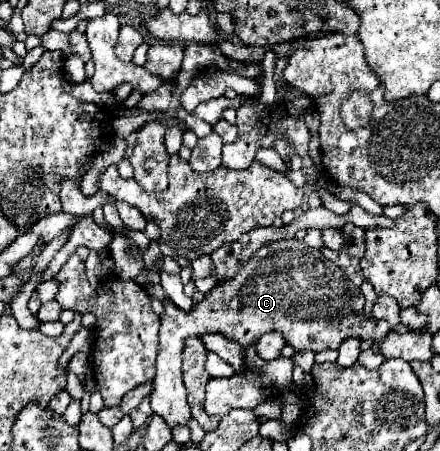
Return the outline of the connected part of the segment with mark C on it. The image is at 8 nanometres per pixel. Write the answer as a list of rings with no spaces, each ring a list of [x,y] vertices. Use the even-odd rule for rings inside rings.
[[[300,239],[276,241],[262,247],[248,265],[240,269],[234,281],[224,281],[208,291],[204,301],[194,307],[194,313],[182,313],[182,309],[170,301],[164,303],[164,309],[150,405],[154,413],[164,417],[170,429],[188,425],[192,419],[186,403],[186,387],[182,383],[182,339],[190,333],[220,333],[242,343],[242,349],[246,349],[260,335],[278,331],[294,351],[318,353],[322,349],[338,349],[348,337],[382,341],[390,331],[386,321],[364,319],[364,295],[360,289],[352,281],[346,281],[342,269],[328,261],[320,249],[312,249]]]

